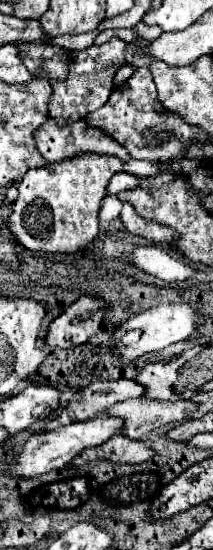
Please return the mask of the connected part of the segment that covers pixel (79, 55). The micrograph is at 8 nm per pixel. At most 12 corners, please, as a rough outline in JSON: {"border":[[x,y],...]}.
{"border":[[126,43],[72,51],[68,77],[48,79],[50,117],[86,119],[112,93]]}

